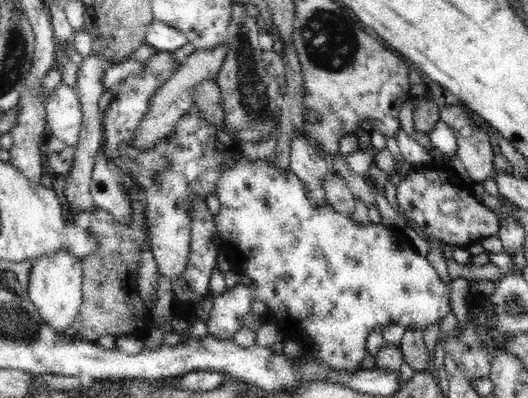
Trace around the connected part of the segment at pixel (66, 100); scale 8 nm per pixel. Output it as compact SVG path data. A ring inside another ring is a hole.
M66 84L59 85L46 102L49 134L75 148L83 125L79 95Z

